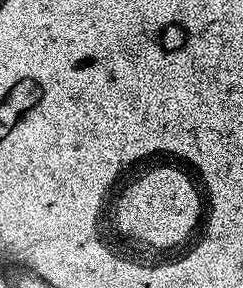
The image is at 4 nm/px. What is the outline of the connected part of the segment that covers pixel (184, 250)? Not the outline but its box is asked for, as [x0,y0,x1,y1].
[97,152,207,271]

